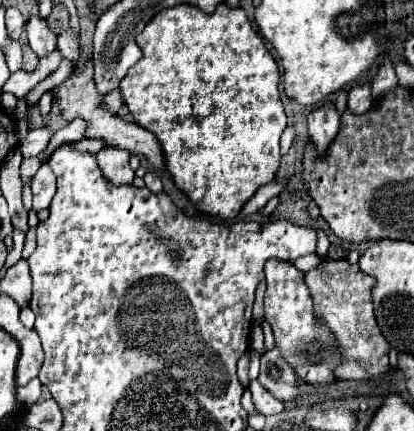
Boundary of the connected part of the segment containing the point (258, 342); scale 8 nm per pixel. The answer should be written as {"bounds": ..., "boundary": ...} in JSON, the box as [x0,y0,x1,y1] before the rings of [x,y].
{"bounds":[249,323,263,351],"boundary":[[[255,323],[251,327],[251,335],[249,335],[249,345],[255,351],[263,351],[263,327],[259,323]]]}

